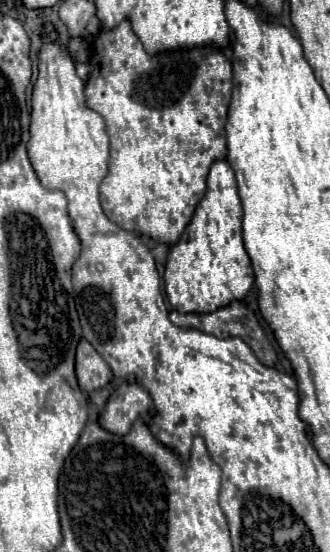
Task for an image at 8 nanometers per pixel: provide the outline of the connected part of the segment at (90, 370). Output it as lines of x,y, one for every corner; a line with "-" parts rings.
82,339
76,351
76,375
78,385
84,393
104,389
112,381
112,371
106,371
106,361
96,353
96,349

